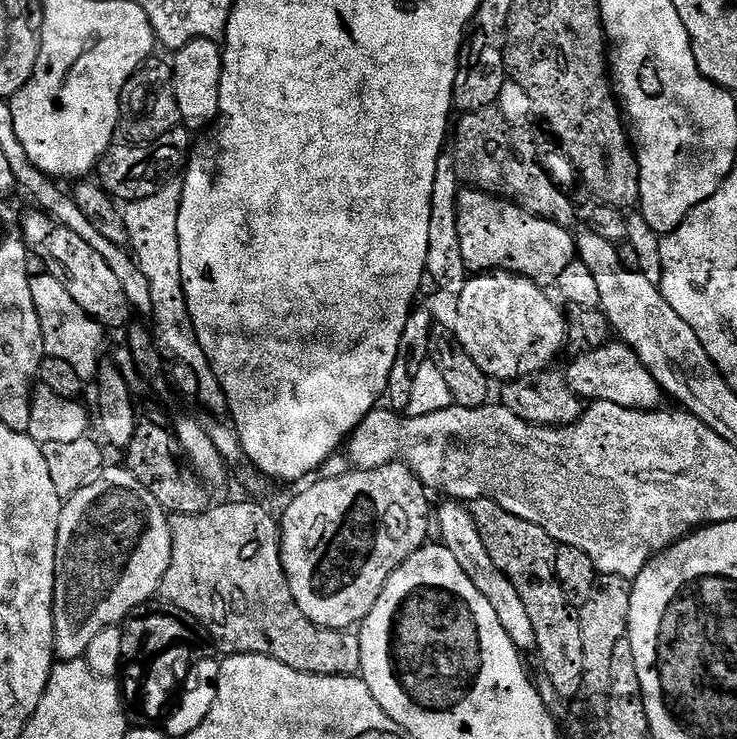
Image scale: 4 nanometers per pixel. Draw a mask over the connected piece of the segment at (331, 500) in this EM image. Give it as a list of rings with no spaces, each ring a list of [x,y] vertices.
[[[402,462],[387,464],[374,470],[363,470],[359,474],[334,474],[329,480],[320,478],[316,482],[317,484],[310,485],[305,492],[298,493],[285,506],[284,517],[282,515],[279,517],[282,566],[284,567],[284,573],[288,575],[290,594],[294,594],[294,602],[298,602],[302,614],[306,614],[306,618],[310,618],[310,622],[314,622],[323,628],[352,630],[363,624],[364,619],[370,614],[370,610],[374,610],[374,602],[378,602],[378,598],[382,594],[382,590],[386,586],[390,574],[394,574],[394,570],[402,567],[418,549],[424,547],[426,541],[429,539],[428,519],[431,516],[433,519],[434,508],[428,505],[428,496],[430,497],[429,489],[425,488],[420,479]]]

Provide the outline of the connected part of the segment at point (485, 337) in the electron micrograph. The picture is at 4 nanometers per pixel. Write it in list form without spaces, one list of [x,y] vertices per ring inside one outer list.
[[[497,270],[473,275],[455,297],[456,341],[493,381],[507,382],[543,372],[559,352],[565,351],[568,339],[565,313],[544,292],[547,291],[533,280]]]

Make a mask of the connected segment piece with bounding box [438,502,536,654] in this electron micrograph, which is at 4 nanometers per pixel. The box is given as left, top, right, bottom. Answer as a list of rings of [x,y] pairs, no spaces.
[[[460,502],[444,503],[448,504],[438,508],[438,520],[440,516],[439,543],[443,544],[446,550],[450,550],[450,554],[454,554],[458,566],[462,566],[462,570],[466,570],[466,578],[470,578],[470,582],[474,582],[474,586],[478,586],[478,594],[482,594],[486,598],[486,602],[490,602],[490,606],[494,606],[494,614],[498,614],[498,622],[502,622],[502,630],[506,630],[506,634],[510,634],[514,646],[519,648],[521,653],[528,654],[530,650],[532,652],[536,648],[536,635],[534,634],[534,622],[530,622],[530,613],[526,611],[526,602],[522,602],[514,582],[510,582],[510,578],[506,578],[506,574],[502,570],[498,570],[494,558],[490,558],[490,550],[486,550],[486,542],[482,542],[482,534],[478,534],[478,526],[474,526],[474,518],[468,513],[467,507]]]

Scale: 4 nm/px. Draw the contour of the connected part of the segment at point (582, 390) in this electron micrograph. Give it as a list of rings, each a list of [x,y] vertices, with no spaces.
[[[623,342],[603,344],[601,348],[590,354],[575,357],[571,363],[572,365],[566,368],[568,385],[581,401],[605,400],[614,402],[614,406],[639,408],[642,412],[650,412],[659,409],[663,405],[660,403],[666,400],[664,389],[660,388],[658,382],[654,380],[650,370],[642,366],[636,351]]]

